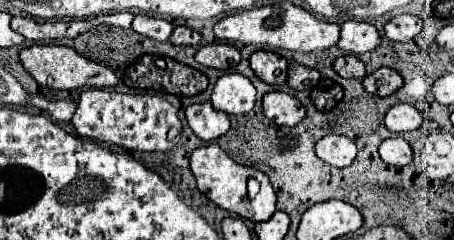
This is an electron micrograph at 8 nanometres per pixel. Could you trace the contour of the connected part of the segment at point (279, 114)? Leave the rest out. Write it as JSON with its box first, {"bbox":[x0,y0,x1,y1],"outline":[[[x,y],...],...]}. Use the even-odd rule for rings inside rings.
{"bbox":[263,92,305,126],"outline":[[[267,92],[263,98],[263,114],[279,126],[297,126],[305,118],[305,108],[291,94]]]}

